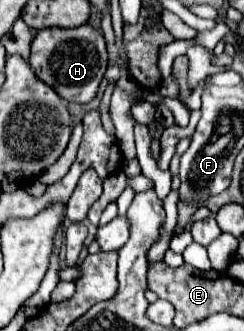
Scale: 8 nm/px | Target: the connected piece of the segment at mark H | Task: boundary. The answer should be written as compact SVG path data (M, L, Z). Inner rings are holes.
M84 24L80 28L70 28L70 30L44 28L32 40L30 66L34 68L36 76L42 82L46 82L50 88L56 90L60 98L76 104L86 104L96 96L100 80L108 66L106 40L90 24Z

